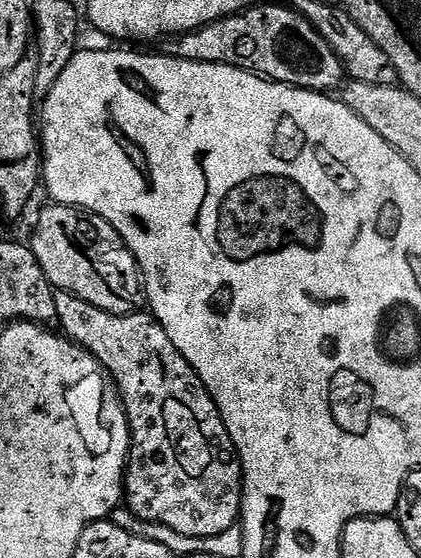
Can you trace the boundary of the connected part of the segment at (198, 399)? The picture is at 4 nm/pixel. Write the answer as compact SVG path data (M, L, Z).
M64 290L55 296L55 316L62 333L87 350L111 375L131 425L131 454L127 458L125 506L141 520L173 528L184 536L218 536L237 525L243 509L243 466L225 428L225 420L197 372L173 348L173 340L150 313L110 314Z

